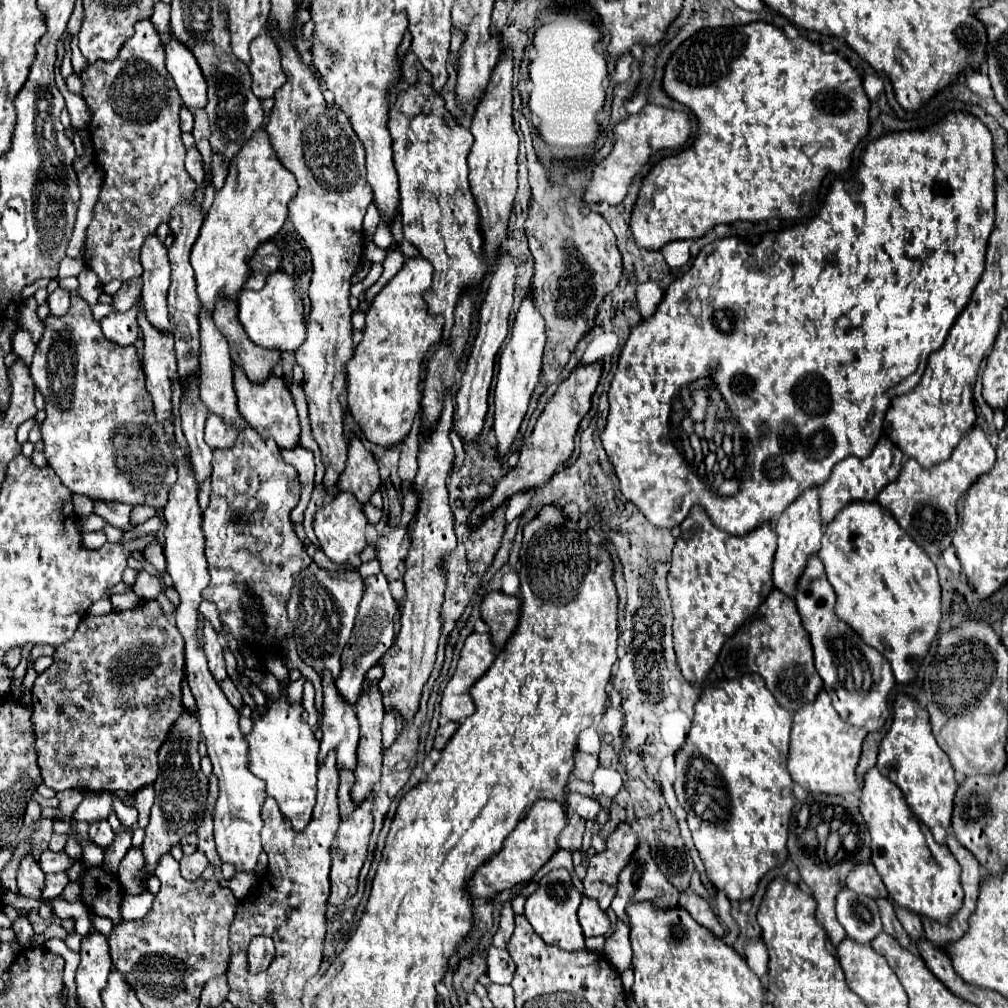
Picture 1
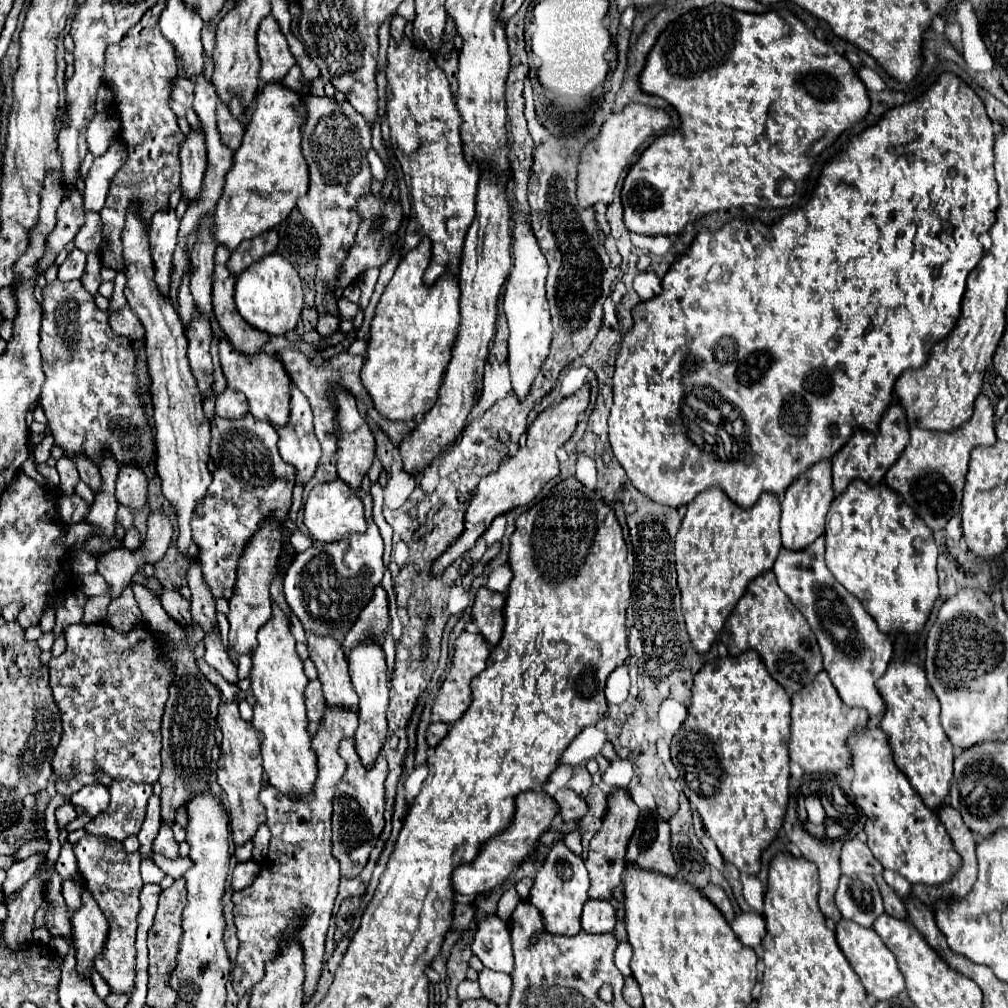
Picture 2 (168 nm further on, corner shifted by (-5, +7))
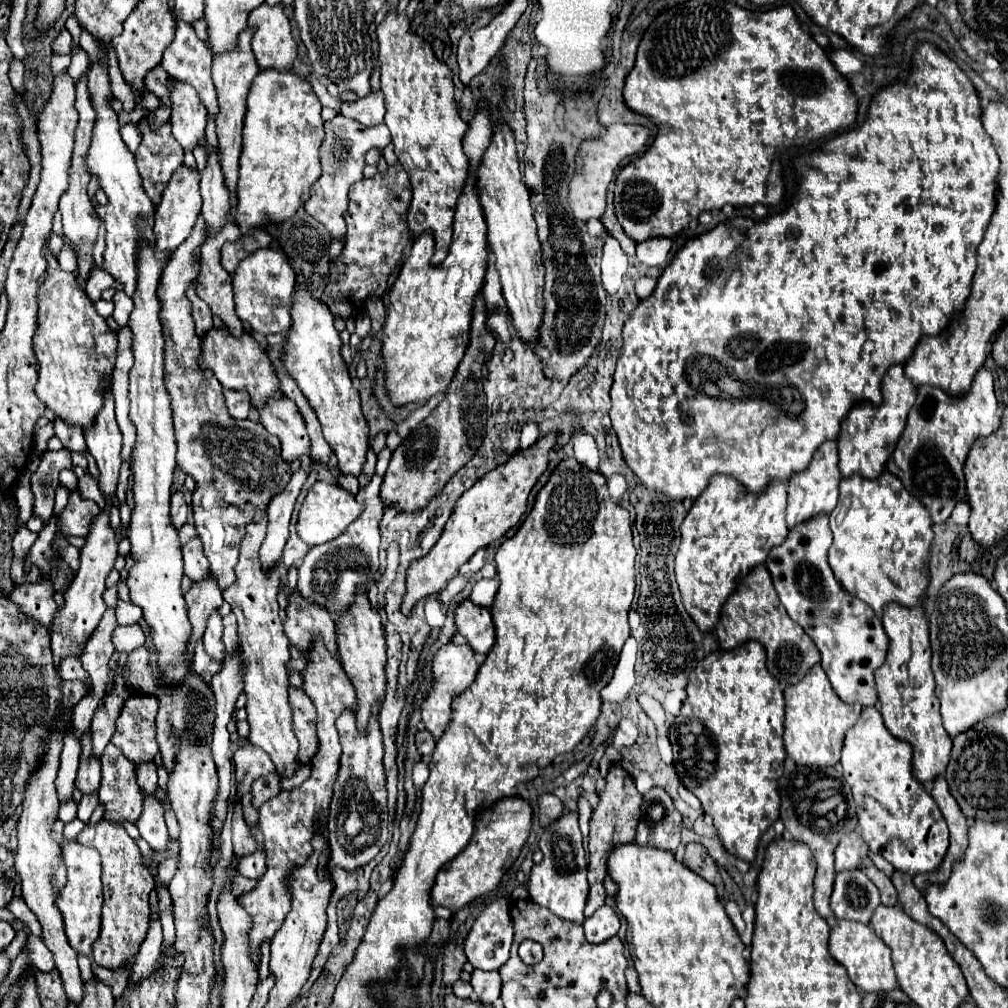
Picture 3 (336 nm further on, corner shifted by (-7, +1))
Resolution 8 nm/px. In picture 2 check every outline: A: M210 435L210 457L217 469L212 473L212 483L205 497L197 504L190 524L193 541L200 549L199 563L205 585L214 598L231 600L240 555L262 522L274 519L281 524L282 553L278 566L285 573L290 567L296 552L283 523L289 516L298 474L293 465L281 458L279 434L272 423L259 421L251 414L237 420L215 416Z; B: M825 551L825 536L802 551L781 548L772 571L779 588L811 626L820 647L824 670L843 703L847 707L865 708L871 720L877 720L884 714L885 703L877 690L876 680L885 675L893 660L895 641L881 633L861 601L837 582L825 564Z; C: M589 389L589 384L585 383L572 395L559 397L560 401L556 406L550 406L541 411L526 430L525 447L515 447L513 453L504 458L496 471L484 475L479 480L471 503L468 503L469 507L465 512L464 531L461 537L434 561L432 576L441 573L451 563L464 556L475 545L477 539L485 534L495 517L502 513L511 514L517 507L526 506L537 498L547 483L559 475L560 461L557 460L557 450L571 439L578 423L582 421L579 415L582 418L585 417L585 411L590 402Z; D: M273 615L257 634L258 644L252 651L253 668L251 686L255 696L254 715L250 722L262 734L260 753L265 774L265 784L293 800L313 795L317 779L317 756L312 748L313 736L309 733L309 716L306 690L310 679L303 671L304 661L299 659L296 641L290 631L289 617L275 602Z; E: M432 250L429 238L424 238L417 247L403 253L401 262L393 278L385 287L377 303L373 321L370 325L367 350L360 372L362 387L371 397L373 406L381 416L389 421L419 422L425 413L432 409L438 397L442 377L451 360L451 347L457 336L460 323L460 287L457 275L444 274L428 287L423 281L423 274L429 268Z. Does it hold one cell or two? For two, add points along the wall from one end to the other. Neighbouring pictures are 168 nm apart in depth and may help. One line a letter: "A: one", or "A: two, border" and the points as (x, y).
A: one
B: one
C: one
D: one
E: one

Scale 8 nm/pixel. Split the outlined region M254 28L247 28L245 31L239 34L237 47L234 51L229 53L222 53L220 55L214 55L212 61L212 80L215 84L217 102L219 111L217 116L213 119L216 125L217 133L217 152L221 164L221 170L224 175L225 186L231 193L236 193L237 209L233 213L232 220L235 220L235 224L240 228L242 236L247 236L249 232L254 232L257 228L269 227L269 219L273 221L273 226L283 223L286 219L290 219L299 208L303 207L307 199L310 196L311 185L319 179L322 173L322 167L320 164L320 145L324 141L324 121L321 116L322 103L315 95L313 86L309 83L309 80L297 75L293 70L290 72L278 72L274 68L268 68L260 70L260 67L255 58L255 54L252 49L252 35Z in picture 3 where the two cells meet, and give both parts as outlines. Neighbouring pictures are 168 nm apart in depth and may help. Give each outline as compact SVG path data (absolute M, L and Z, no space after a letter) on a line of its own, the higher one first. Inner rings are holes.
M247 28L239 34L237 47L229 53L214 55L212 61L212 80L215 84L219 111L213 119L217 133L217 152L224 175L225 186L236 193L239 179L240 155L242 151L242 130L247 112L247 94L260 67L252 49L254 28Z
M274 68L259 70L259 73L255 76L253 84L251 84L249 94L247 94L246 106L247 112L242 130L239 179L236 186L237 209L233 215L231 215L232 220L235 220L235 224L240 228L242 236L247 236L249 232L254 232L257 228L269 227L267 226L269 219L273 221L273 226L283 223L286 219L290 219L299 208L303 207L303 204L309 199L311 185L319 179L319 176L321 176L322 173L322 167L320 164L320 145L322 145L324 141L324 121L321 119L322 103L320 103L319 98L315 95L313 86L311 86L309 80L297 75L293 70L290 70L290 72L278 72Z

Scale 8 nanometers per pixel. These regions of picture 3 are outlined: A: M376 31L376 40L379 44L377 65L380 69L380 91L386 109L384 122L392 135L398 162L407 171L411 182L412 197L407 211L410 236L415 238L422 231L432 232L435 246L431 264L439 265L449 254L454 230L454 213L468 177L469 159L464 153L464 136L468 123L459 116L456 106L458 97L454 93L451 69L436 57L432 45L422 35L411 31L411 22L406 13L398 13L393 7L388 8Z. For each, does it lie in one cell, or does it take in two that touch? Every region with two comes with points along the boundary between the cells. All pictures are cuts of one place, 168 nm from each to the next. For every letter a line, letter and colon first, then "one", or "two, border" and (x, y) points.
A: one

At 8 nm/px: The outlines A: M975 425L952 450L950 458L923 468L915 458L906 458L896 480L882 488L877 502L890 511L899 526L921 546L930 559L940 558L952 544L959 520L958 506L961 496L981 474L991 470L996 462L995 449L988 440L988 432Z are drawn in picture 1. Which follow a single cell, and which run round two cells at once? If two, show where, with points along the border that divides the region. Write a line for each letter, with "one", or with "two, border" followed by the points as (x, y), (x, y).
A: one

